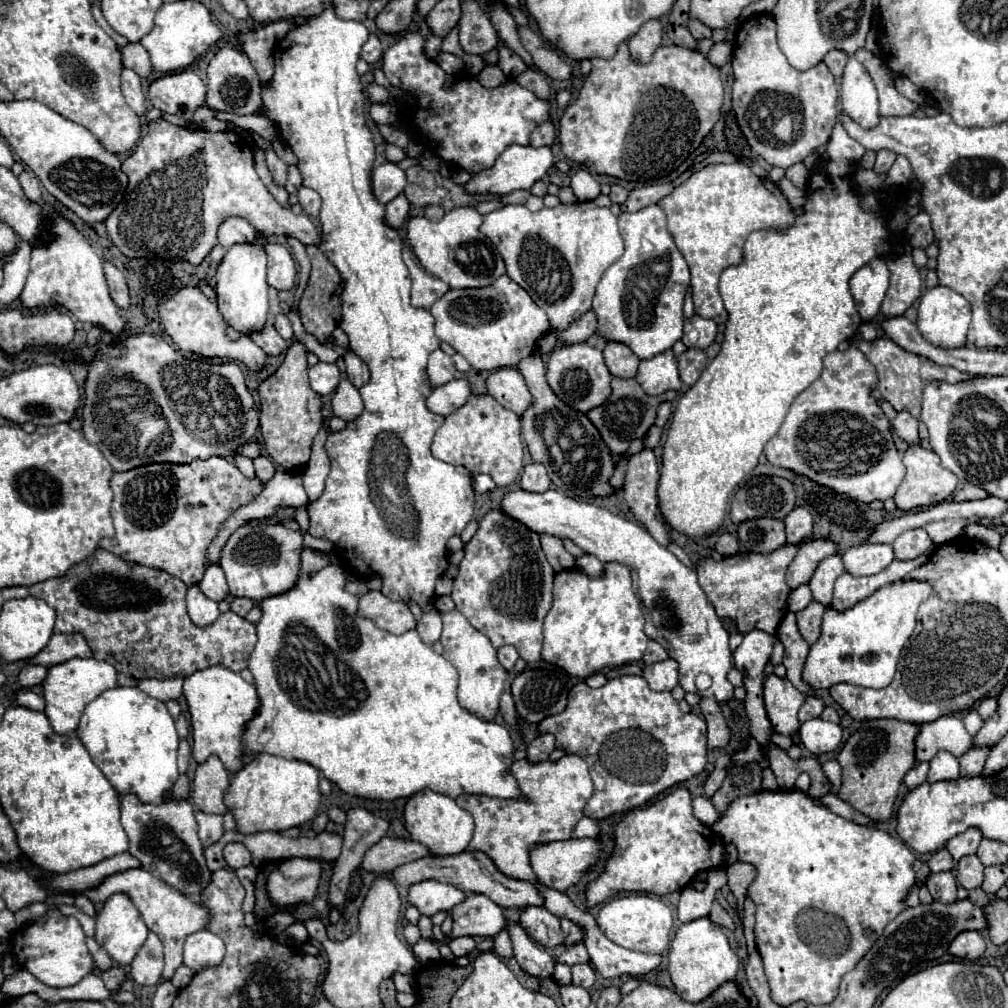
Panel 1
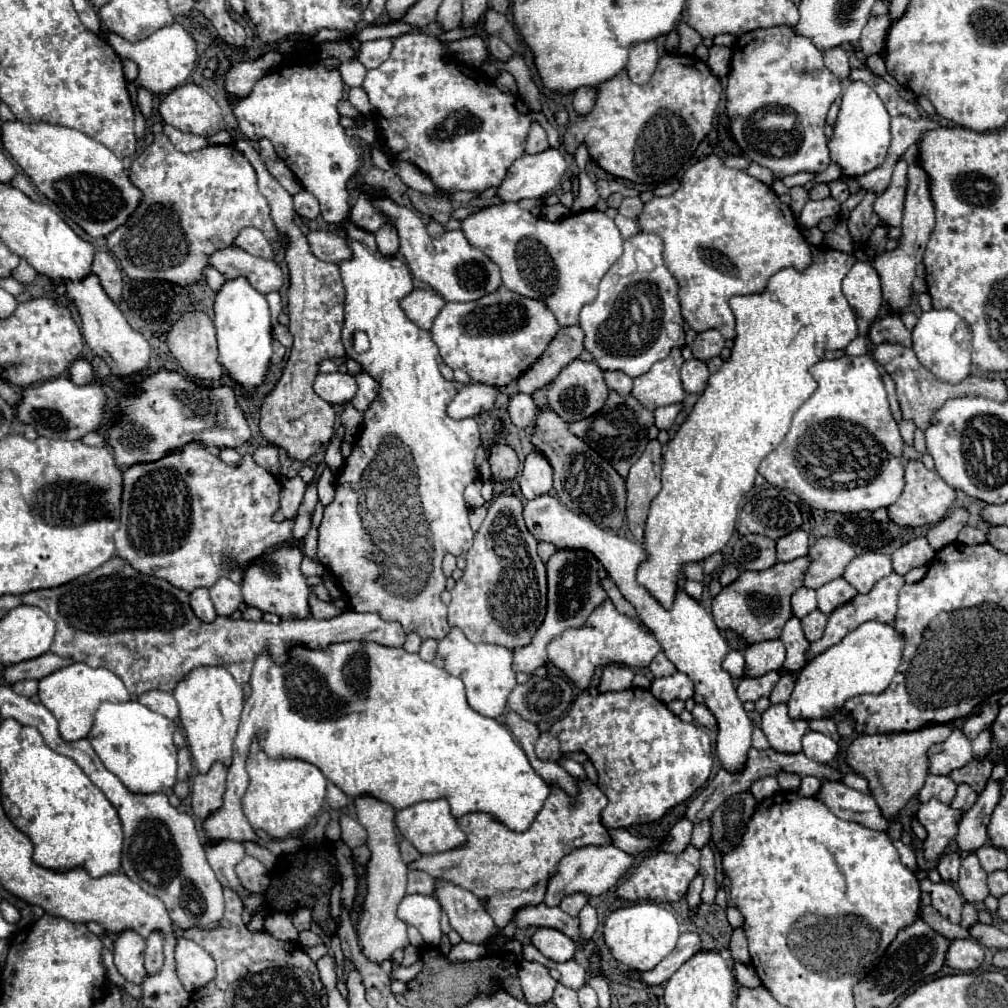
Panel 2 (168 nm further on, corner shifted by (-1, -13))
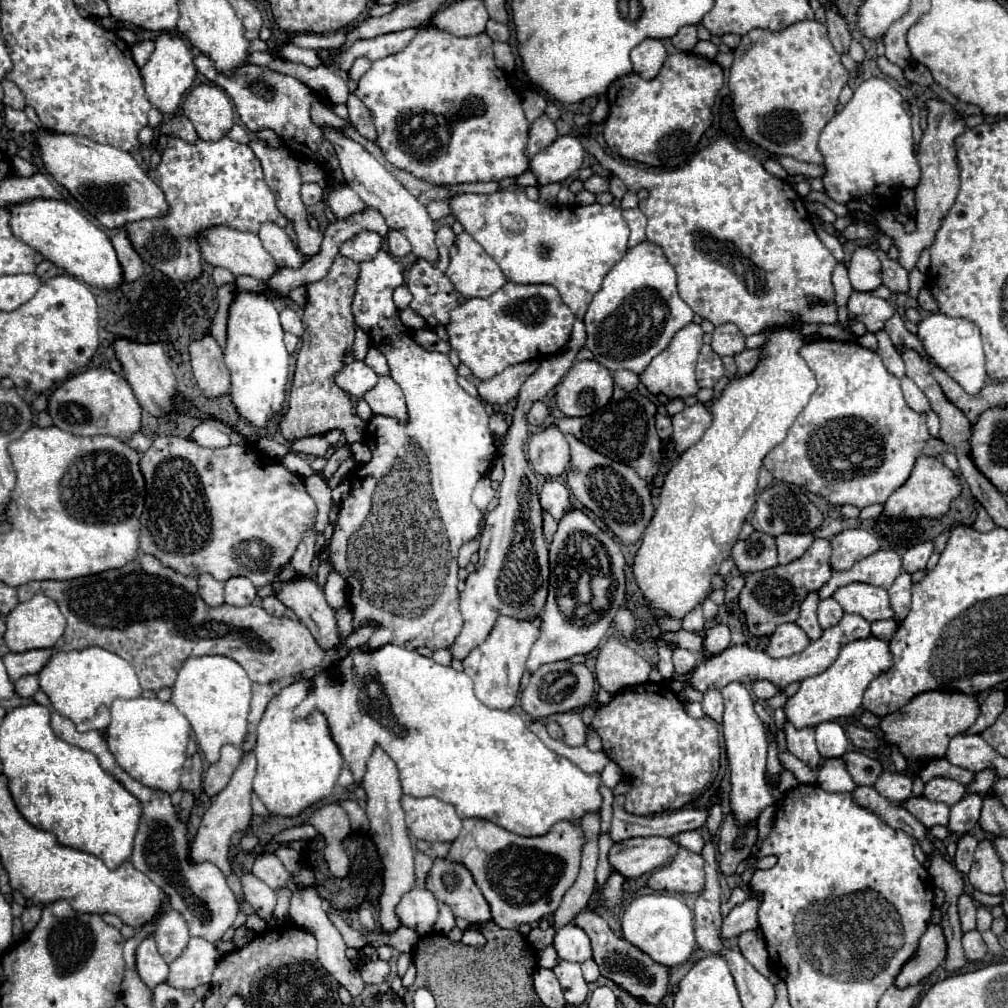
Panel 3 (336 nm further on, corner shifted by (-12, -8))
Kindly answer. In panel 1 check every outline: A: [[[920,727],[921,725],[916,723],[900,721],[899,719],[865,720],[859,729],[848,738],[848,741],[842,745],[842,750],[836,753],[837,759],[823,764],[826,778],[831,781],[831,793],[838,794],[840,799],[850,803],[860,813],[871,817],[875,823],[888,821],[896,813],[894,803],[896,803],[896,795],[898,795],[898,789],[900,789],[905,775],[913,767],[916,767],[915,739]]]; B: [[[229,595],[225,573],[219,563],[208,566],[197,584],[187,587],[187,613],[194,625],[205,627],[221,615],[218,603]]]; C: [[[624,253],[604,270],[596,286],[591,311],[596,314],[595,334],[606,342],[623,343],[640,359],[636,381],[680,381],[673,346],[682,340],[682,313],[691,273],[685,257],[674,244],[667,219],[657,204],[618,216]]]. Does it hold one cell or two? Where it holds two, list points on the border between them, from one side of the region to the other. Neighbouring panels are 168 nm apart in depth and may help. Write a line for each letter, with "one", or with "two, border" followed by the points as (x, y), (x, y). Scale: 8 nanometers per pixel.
A: two, border (837, 759), (842, 768), (841, 783), (837, 793)
B: two, border (197, 583), (199, 588), (217, 603)
C: two, border (672, 348), (667, 348), (650, 358), (641, 360)

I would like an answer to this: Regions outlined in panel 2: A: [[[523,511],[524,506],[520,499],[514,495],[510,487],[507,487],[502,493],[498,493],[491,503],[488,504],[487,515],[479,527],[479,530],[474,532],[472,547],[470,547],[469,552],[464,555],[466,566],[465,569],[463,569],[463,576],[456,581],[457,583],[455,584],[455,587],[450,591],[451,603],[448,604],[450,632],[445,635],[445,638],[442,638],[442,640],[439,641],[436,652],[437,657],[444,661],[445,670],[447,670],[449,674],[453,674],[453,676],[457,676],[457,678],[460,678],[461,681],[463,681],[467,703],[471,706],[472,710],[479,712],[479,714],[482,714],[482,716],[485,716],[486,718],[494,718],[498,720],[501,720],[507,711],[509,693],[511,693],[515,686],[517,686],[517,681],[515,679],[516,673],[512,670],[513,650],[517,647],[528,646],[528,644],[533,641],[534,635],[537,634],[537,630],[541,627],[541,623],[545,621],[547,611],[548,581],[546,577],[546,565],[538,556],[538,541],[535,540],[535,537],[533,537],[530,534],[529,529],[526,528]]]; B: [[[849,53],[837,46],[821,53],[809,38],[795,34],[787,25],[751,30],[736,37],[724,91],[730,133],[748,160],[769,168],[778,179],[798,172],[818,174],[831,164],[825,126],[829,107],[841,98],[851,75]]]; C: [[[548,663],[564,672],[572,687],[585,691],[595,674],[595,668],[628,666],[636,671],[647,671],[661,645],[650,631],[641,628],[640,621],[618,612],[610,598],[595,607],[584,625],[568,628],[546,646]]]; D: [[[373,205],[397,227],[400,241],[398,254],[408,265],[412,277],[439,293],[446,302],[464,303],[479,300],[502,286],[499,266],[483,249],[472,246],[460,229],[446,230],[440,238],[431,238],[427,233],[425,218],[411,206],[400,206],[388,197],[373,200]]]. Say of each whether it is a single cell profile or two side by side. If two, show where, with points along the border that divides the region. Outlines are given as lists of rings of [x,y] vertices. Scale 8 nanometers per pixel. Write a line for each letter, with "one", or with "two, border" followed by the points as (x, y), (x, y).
A: two, border (450, 627), (453, 626), (460, 629), (474, 643), (493, 643), (502, 645), (512, 651)
B: two, border (823, 53), (824, 65), (843, 83)
C: one
D: one

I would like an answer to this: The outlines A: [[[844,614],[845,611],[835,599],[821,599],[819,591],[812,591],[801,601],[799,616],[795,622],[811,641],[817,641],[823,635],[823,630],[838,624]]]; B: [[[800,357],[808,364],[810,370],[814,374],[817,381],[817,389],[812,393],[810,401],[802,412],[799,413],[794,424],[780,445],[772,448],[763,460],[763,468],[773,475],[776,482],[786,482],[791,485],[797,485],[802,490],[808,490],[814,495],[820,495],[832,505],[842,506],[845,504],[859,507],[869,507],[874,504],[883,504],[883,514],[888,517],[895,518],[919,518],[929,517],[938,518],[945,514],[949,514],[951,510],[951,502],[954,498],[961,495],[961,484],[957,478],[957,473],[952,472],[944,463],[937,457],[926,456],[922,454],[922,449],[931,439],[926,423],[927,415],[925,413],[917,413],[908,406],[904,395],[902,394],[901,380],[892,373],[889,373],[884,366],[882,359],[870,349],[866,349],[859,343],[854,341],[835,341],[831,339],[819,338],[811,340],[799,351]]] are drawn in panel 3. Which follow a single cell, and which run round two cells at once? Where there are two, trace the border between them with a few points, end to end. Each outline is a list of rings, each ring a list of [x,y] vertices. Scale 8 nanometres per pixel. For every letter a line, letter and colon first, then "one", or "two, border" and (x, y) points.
A: two, border (821, 599), (816, 607), (816, 617), (823, 629)
B: two, border (921, 453), (915, 459), (905, 481), (882, 503)

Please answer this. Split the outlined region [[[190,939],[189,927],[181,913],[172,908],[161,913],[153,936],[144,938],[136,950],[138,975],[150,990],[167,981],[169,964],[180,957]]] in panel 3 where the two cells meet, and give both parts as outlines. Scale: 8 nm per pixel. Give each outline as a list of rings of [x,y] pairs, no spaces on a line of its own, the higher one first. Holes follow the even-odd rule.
[[[172,908],[161,913],[153,937],[160,956],[167,964],[180,957],[191,939],[184,916]]]
[[[153,936],[144,938],[137,946],[136,959],[140,980],[144,981],[150,990],[167,981],[169,964],[160,956]]]

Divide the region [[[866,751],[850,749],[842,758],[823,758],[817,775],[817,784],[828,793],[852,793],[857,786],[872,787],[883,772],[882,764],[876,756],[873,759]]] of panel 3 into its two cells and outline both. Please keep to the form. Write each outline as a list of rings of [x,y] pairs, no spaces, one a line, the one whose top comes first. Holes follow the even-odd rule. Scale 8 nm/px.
[[[852,748],[842,755],[842,759],[846,762],[848,772],[850,772],[852,780],[857,786],[872,787],[882,774],[883,767],[876,756],[870,759],[866,755],[870,754],[866,753],[866,751]]]
[[[823,758],[818,768],[817,784],[828,793],[852,793],[857,787],[842,758]]]

